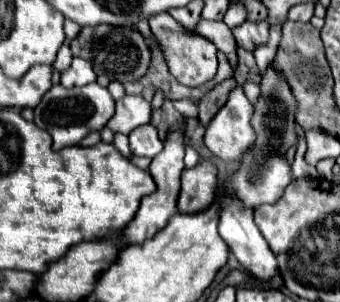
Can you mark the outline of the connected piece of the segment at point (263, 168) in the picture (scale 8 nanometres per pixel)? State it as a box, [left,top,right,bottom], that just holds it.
[222,67,296,207]

